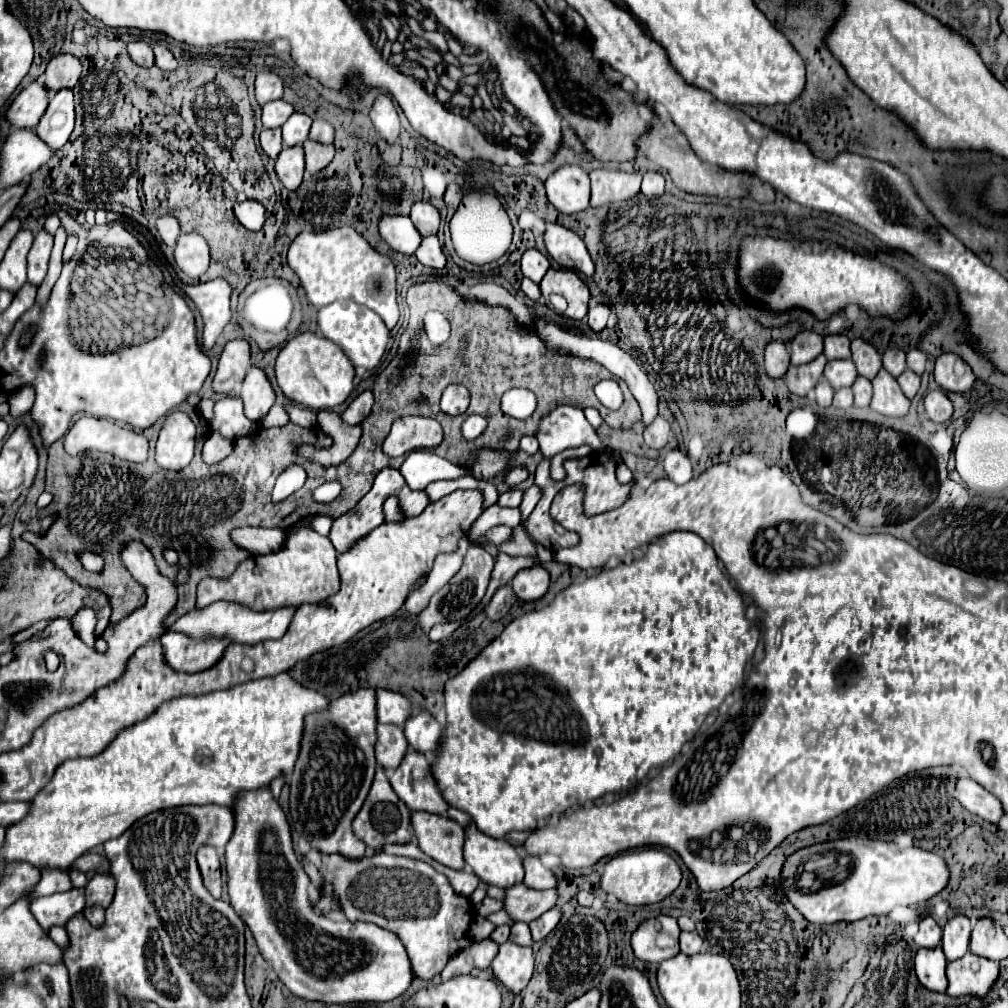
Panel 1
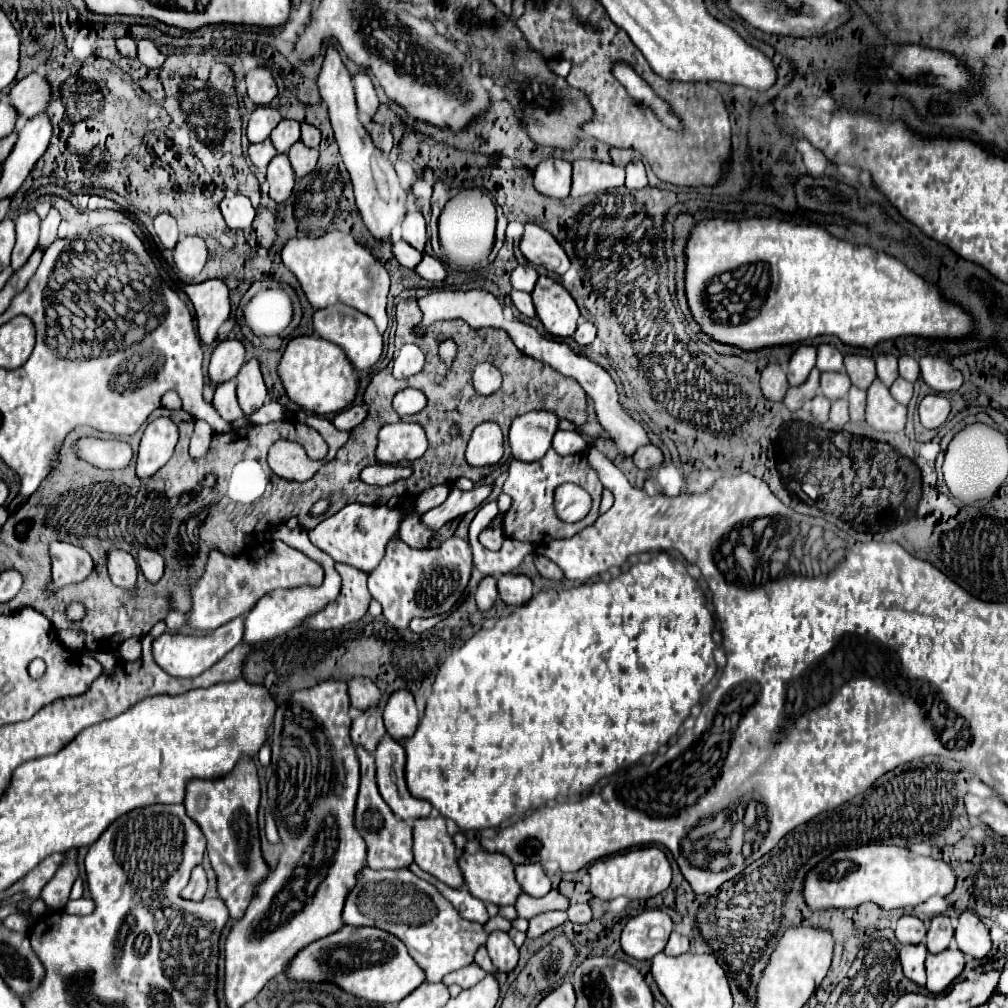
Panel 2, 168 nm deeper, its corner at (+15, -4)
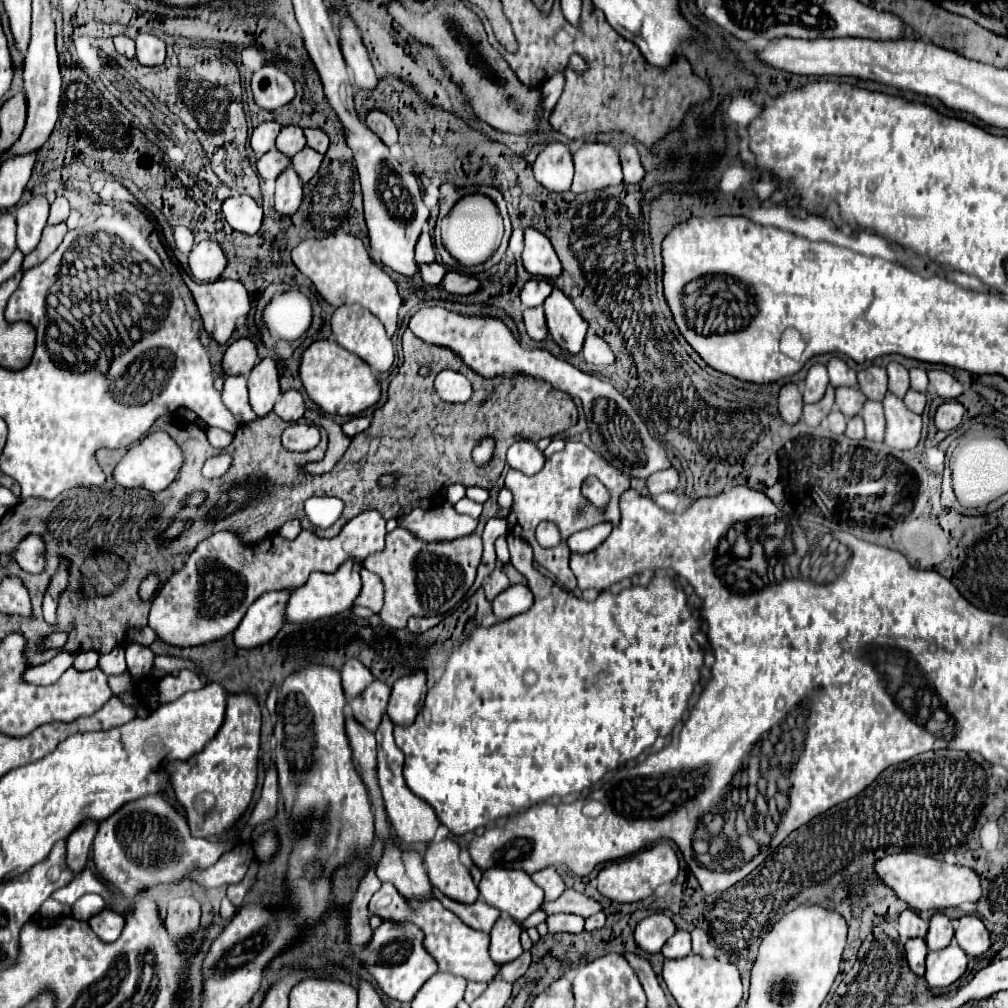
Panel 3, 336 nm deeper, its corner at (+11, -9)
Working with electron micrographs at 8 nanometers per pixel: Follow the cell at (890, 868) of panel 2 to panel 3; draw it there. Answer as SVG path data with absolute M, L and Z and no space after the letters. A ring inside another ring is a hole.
M904 851L900 855L888 855L880 859L876 865L876 875L892 887L900 899L904 899L914 911L942 911L948 907L958 907L962 903L976 903L982 897L980 877L976 871L960 865L948 865L946 861L938 861L932 857L924 857L924 853Z

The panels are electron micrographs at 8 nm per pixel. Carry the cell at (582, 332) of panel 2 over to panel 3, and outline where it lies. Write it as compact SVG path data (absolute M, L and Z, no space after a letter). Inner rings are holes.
M588 335L584 341L584 349L582 355L586 359L586 363L590 365L612 365L614 363L614 353L608 347L608 343L604 343L604 339L596 337L596 335Z

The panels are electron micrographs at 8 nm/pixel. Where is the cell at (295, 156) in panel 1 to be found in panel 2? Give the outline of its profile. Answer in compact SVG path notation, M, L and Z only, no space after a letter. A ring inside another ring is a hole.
M276 154L272 162L268 164L268 176L270 184L270 198L276 202L284 202L294 188L294 170L290 166L290 160L286 154Z

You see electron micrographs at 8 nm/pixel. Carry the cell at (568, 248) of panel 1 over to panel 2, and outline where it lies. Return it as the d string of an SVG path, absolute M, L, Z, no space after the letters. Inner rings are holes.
M536 224L526 226L526 232L520 242L520 250L530 260L530 264L542 266L548 272L562 276L570 268L570 260L564 248L558 244L558 240L548 230Z

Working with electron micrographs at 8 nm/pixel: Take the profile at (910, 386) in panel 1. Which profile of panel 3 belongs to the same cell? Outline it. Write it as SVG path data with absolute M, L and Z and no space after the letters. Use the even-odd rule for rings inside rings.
M910 389L908 395L904 397L904 403L906 403L906 407L908 407L910 411L922 415L922 411L924 411L924 407L926 407L926 395L924 395L924 393L918 393L918 391L914 391L914 389Z

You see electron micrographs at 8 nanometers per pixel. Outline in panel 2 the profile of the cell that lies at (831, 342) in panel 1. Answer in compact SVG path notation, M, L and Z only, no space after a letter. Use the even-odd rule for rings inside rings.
M820 344L818 346L818 358L816 358L816 368L822 372L842 372L842 352L832 346L832 344Z

